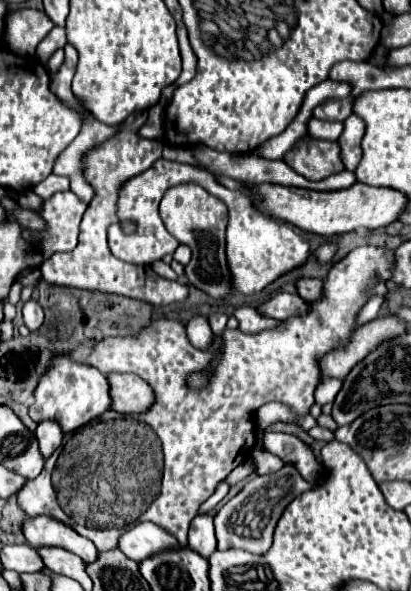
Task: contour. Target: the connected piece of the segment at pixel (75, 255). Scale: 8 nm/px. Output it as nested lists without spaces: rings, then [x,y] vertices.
[[[147,111],[143,113],[133,113],[121,123],[121,131],[93,149],[87,155],[87,181],[95,189],[95,199],[89,203],[89,209],[81,221],[81,233],[79,233],[79,245],[69,251],[69,253],[55,253],[41,265],[41,275],[43,281],[55,283],[55,285],[69,285],[69,287],[79,287],[79,289],[95,289],[103,293],[117,293],[141,301],[149,301],[153,305],[167,305],[175,301],[183,301],[187,297],[187,285],[179,281],[169,281],[159,277],[149,265],[131,265],[121,259],[117,259],[109,245],[107,245],[107,227],[111,223],[117,223],[117,200],[119,199],[119,189],[123,187],[125,181],[131,177],[143,173],[149,169],[155,159],[161,157],[163,145],[153,139],[141,139],[137,135],[137,129],[147,121]]]

